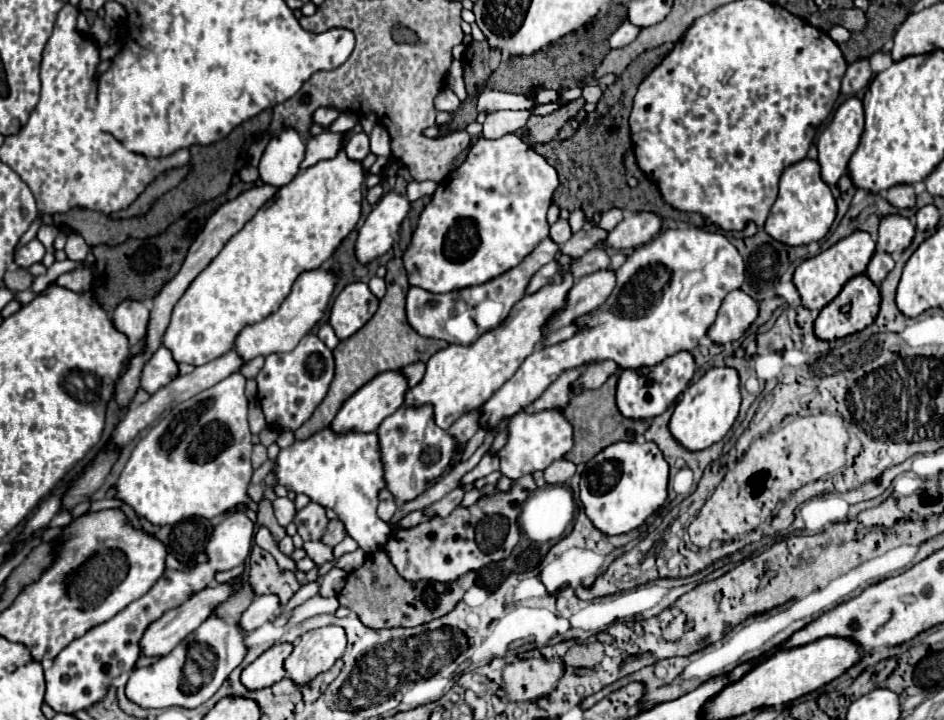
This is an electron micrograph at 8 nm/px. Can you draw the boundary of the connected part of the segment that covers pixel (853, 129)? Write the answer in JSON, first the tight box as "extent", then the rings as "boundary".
{"extent":[817,97,863,185],"boundary":[[[857,97],[847,99],[835,111],[831,123],[817,139],[821,179],[827,185],[835,185],[847,171],[847,163],[857,149],[863,133],[863,105]]]}

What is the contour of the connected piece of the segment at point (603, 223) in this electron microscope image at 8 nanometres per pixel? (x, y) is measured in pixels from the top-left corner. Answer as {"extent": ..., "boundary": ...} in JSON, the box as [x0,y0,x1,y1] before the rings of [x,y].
{"extent":[597,209,623,231],"boundary":[[[609,209],[603,217],[601,217],[601,221],[597,223],[601,229],[605,229],[605,231],[611,231],[619,221],[623,219],[623,211],[621,209]]]}

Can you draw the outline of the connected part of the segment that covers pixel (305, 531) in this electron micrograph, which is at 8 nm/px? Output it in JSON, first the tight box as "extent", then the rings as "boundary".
{"extent":[295,503,327,541],"boundary":[[[309,503],[305,509],[301,509],[297,515],[295,515],[295,525],[297,525],[297,533],[303,537],[303,541],[309,541],[309,539],[319,539],[325,531],[325,525],[327,525],[327,515],[325,515],[325,509],[317,503]]]}

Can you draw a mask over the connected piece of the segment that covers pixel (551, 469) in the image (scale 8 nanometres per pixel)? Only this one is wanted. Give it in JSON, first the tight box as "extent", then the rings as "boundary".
{"extent":[545,459,575,485],"boundary":[[[557,459],[545,469],[545,481],[551,485],[565,485],[575,475],[575,463],[567,459]]]}

